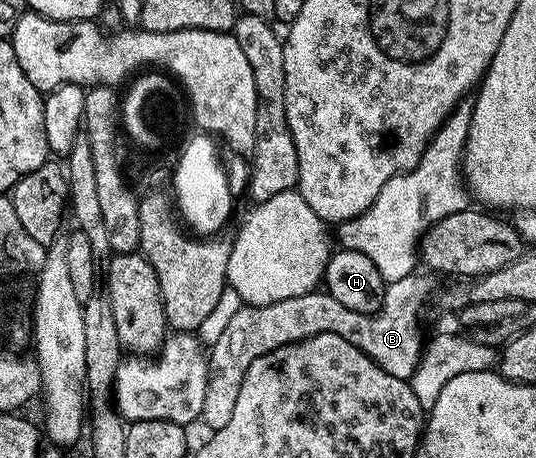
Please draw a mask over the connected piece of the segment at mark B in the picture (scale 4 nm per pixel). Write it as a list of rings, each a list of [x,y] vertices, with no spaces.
[[[414,275],[386,284],[385,298],[381,310],[377,313],[351,311],[351,307],[343,307],[339,299],[324,291],[314,291],[300,295],[299,298],[271,303],[269,306],[245,305],[237,315],[232,316],[231,323],[224,328],[223,335],[208,354],[209,382],[207,395],[203,395],[200,420],[205,421],[206,430],[209,431],[227,427],[227,422],[231,420],[231,415],[235,411],[235,399],[247,375],[247,367],[251,367],[255,359],[279,347],[294,345],[296,341],[320,333],[334,333],[347,339],[347,343],[357,345],[376,365],[383,367],[387,375],[395,375],[399,379],[409,381],[415,367],[421,362],[423,337],[421,341],[417,316],[420,315],[428,297],[428,279]]]

